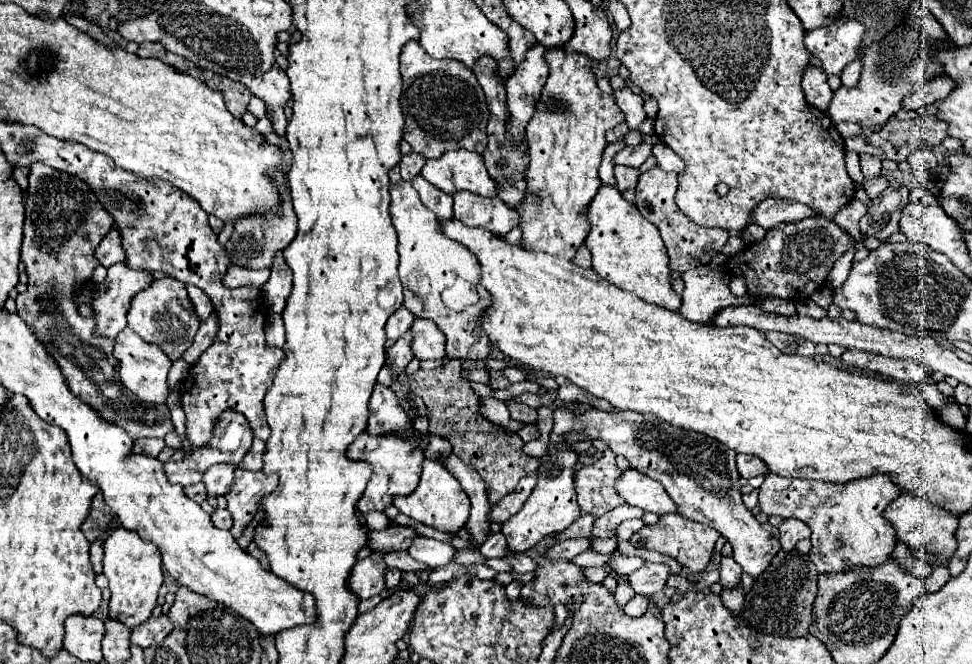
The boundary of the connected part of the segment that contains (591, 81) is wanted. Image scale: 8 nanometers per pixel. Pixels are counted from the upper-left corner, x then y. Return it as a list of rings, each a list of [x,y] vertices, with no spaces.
[[[552,48],[546,52],[546,62],[550,68],[550,76],[548,82],[542,90],[542,100],[550,102],[552,96],[554,100],[562,100],[566,104],[562,104],[556,112],[556,108],[548,108],[548,104],[538,104],[536,114],[532,116],[532,120],[526,126],[526,138],[528,138],[528,146],[530,146],[530,166],[526,170],[526,196],[522,200],[522,212],[520,212],[520,230],[522,230],[522,248],[526,250],[542,250],[546,254],[554,254],[566,260],[572,260],[576,250],[584,244],[588,232],[590,232],[590,224],[586,220],[586,208],[590,204],[590,200],[596,196],[598,188],[602,186],[600,178],[598,178],[598,166],[600,166],[600,158],[602,152],[606,148],[606,140],[604,134],[606,130],[618,126],[620,122],[624,122],[624,114],[618,108],[616,100],[610,94],[604,94],[598,86],[596,86],[596,78],[594,72],[590,68],[590,58],[584,54],[572,54],[566,56],[566,52],[562,48]]]

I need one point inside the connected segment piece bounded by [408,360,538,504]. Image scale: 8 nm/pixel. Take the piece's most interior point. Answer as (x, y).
(498, 457)

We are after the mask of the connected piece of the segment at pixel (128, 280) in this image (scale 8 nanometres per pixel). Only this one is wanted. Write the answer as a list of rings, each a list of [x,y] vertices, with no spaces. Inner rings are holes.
[[[122,262],[114,264],[108,270],[106,280],[92,294],[92,308],[96,320],[94,334],[114,340],[118,332],[126,328],[128,302],[134,298],[136,292],[150,286],[150,282],[150,272],[132,270]]]

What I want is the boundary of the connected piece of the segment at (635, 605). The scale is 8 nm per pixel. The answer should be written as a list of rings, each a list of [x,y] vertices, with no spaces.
[[[636,594],[636,596],[624,606],[624,612],[626,612],[630,618],[638,618],[638,616],[642,616],[642,614],[648,610],[648,604],[650,604],[650,600],[648,600],[646,596]]]

